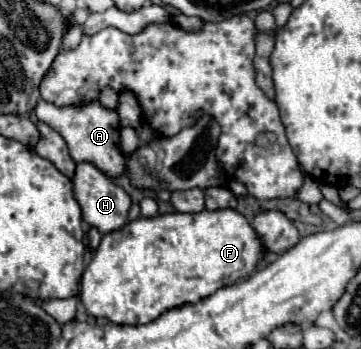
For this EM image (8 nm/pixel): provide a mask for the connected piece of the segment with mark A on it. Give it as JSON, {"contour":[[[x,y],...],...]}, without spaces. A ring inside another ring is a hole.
{"contour":[[[40,99],[34,113],[40,121],[50,125],[54,131],[58,131],[64,137],[64,141],[70,149],[70,155],[76,163],[90,161],[110,179],[116,179],[126,173],[124,155],[120,151],[120,117],[118,117],[116,109],[106,109],[98,99],[82,101],[82,103],[66,105],[66,107],[58,107],[58,105],[52,105],[52,103]]]}

